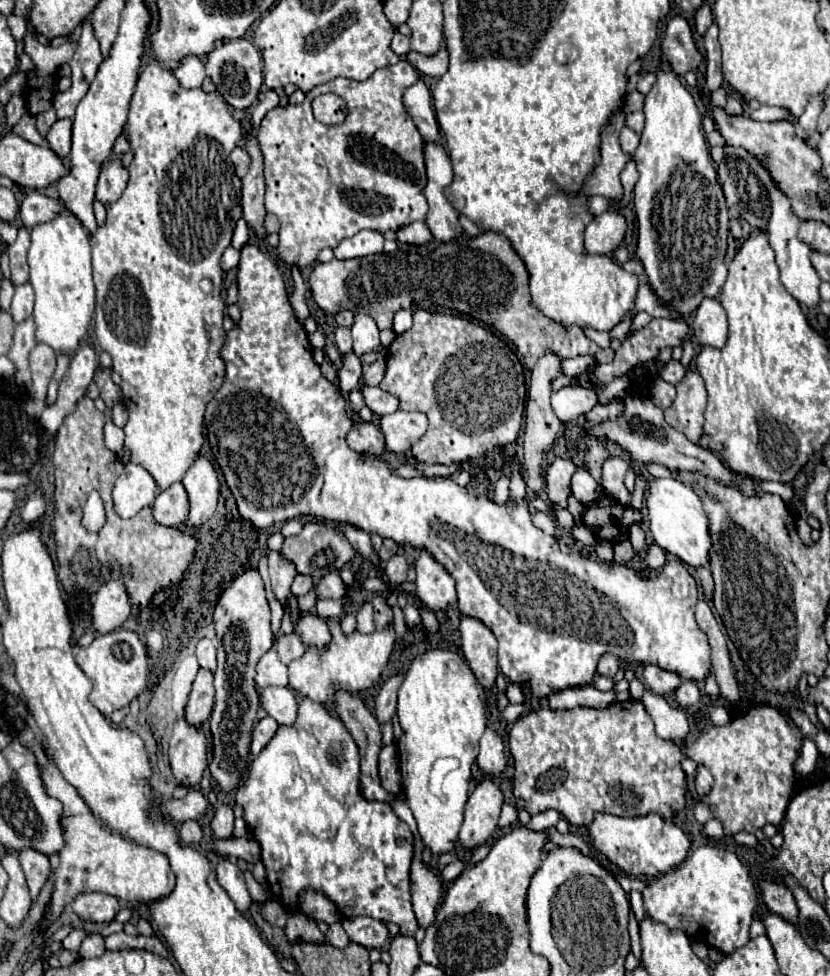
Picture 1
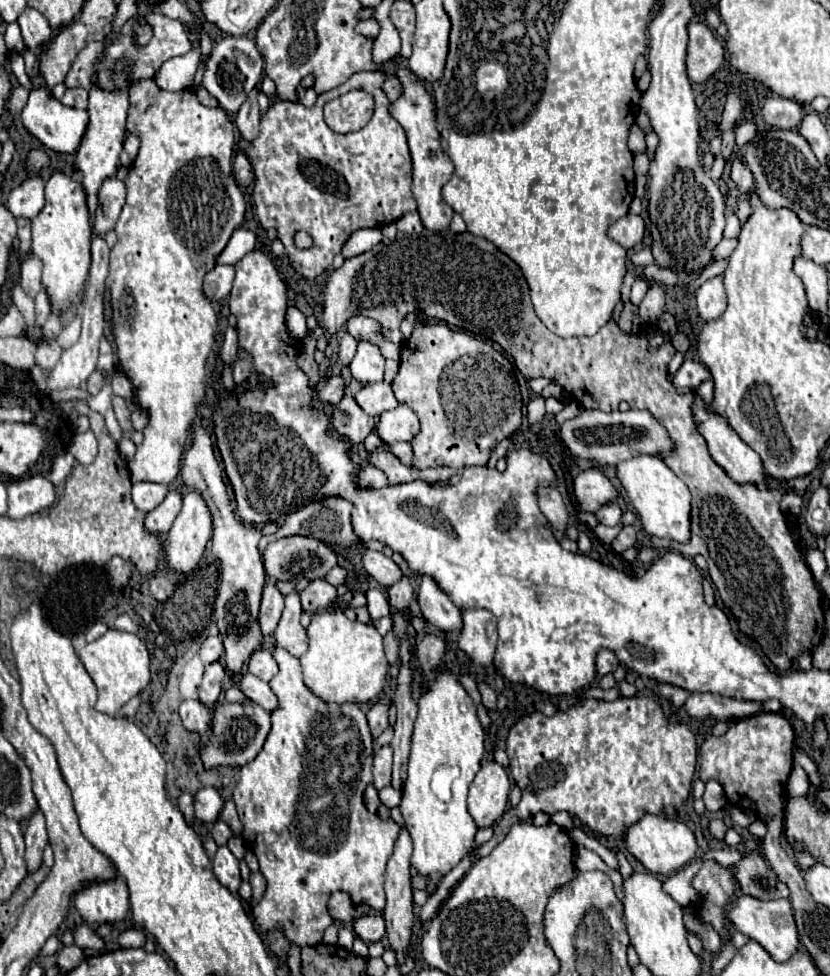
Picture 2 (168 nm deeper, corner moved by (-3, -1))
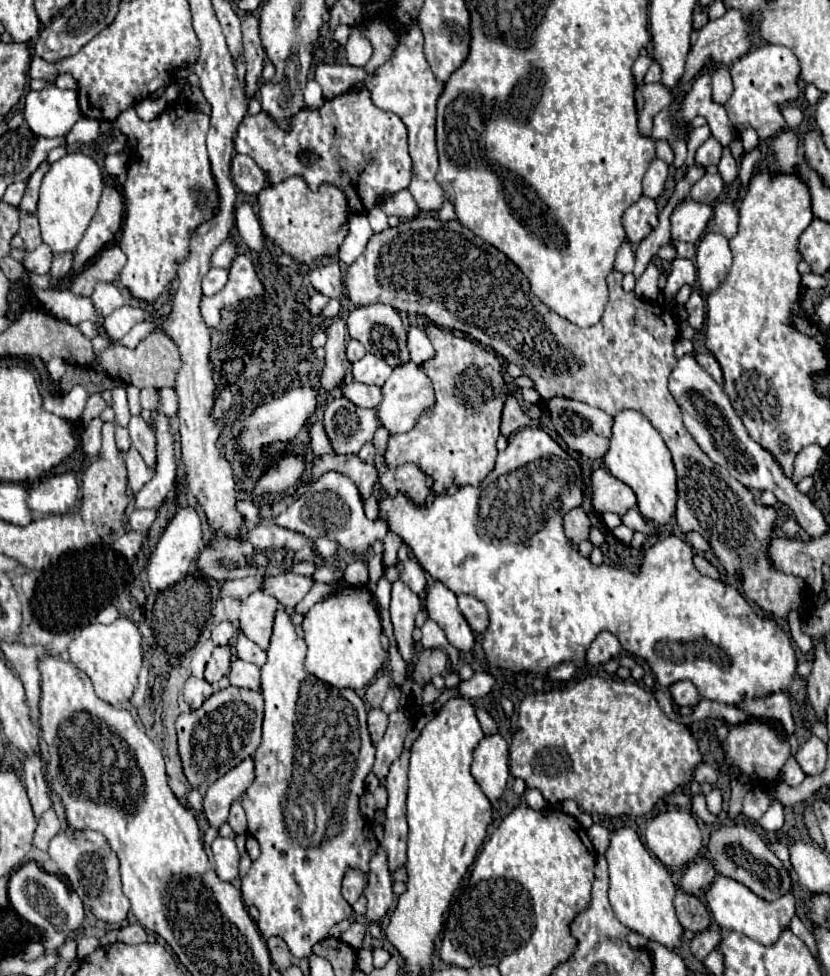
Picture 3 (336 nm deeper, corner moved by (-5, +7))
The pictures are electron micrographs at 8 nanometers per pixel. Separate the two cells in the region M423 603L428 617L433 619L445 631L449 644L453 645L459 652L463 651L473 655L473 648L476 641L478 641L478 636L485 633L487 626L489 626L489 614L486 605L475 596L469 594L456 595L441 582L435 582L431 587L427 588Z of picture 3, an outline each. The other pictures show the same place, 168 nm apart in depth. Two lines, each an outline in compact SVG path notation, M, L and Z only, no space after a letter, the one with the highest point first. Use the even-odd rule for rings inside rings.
M435 582L427 588L423 603L428 617L445 631L449 644L459 652L473 655L478 636L459 611L457 595L441 582Z
M459 594L457 595L457 601L459 606L459 611L471 627L472 631L480 636L485 633L487 626L489 626L489 614L487 612L487 607L469 594Z

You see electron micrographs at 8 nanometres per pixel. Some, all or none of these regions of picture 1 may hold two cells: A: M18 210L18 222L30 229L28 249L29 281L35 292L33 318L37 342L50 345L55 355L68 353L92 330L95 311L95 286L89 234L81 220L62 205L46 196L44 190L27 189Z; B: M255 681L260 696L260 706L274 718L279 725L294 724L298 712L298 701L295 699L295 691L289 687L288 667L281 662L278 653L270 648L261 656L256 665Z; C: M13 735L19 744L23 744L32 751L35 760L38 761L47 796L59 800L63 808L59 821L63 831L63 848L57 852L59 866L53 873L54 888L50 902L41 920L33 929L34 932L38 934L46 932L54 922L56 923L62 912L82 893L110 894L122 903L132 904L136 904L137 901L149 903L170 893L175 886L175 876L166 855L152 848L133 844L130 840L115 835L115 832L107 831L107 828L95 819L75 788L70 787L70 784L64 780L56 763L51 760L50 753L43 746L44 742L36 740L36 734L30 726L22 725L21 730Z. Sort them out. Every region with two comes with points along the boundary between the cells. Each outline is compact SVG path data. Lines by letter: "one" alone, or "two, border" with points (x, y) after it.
A: two, border (64, 206), (53, 217), (41, 223), (36, 223), (30, 229)
B: two, border (288, 686), (266, 686), (258, 690)
C: one

